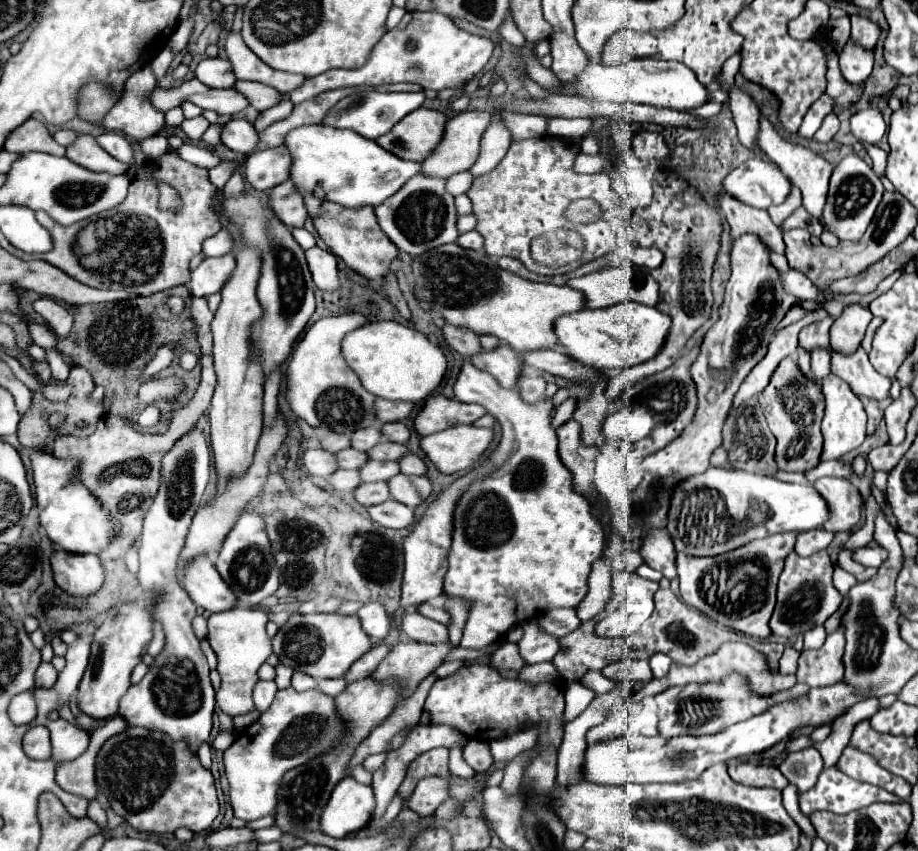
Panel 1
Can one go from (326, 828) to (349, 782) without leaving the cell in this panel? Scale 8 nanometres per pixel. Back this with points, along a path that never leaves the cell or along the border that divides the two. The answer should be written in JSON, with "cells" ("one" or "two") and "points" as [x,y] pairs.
{"cells":"one","points":[[343,805]]}

